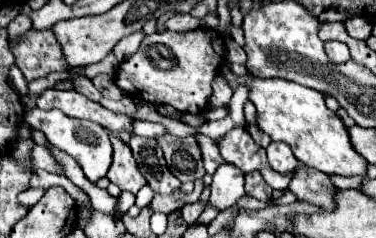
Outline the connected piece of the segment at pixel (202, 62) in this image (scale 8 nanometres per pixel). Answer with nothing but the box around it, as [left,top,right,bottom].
[116,27,226,113]

